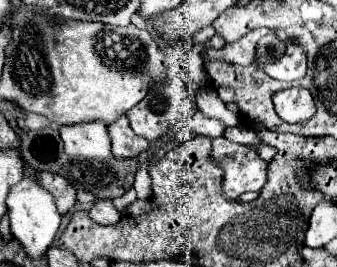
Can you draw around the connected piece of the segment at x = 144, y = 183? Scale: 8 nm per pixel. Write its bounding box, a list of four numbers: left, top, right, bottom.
[134,161,152,199]

